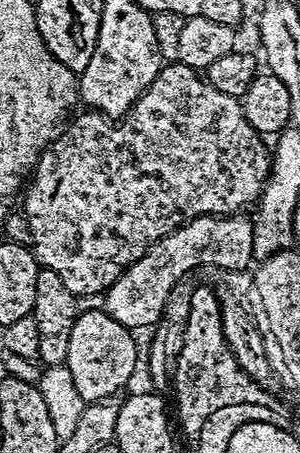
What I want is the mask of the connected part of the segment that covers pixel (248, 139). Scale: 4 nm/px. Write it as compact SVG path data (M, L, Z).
M168 63L160 70L160 74L150 83L148 90L138 98L130 107L130 111L119 118L104 133L106 118L104 114L95 111L84 111L81 117L76 117L67 122L66 128L57 136L56 140L44 150L39 161L35 162L27 182L28 194L24 197L22 212L24 218L30 223L30 235L32 236L31 250L36 255L41 266L54 275L62 278L66 288L74 294L77 299L92 297L103 294L117 281L129 265L133 265L152 245L157 245L166 235L180 228L186 221L192 221L196 217L214 217L217 215L236 215L248 204L256 203L260 199L264 182L269 173L270 149L264 146L265 138L250 127L250 123L244 114L244 106L237 98L230 95L222 95L222 91L214 91L214 87L197 70L188 65L179 63Z

